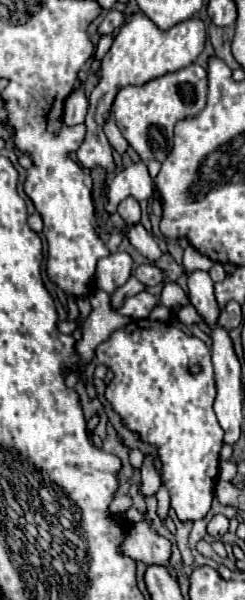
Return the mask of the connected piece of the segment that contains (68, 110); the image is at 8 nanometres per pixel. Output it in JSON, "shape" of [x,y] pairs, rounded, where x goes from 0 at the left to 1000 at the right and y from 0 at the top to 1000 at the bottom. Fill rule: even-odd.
{"shape":[[[322,120],[322,133],[339,137],[339,143],[265,167],[265,193],[257,193],[257,203],[273,210],[331,207],[347,200],[347,190],[355,190],[355,163],[347,163],[355,120]]]}

